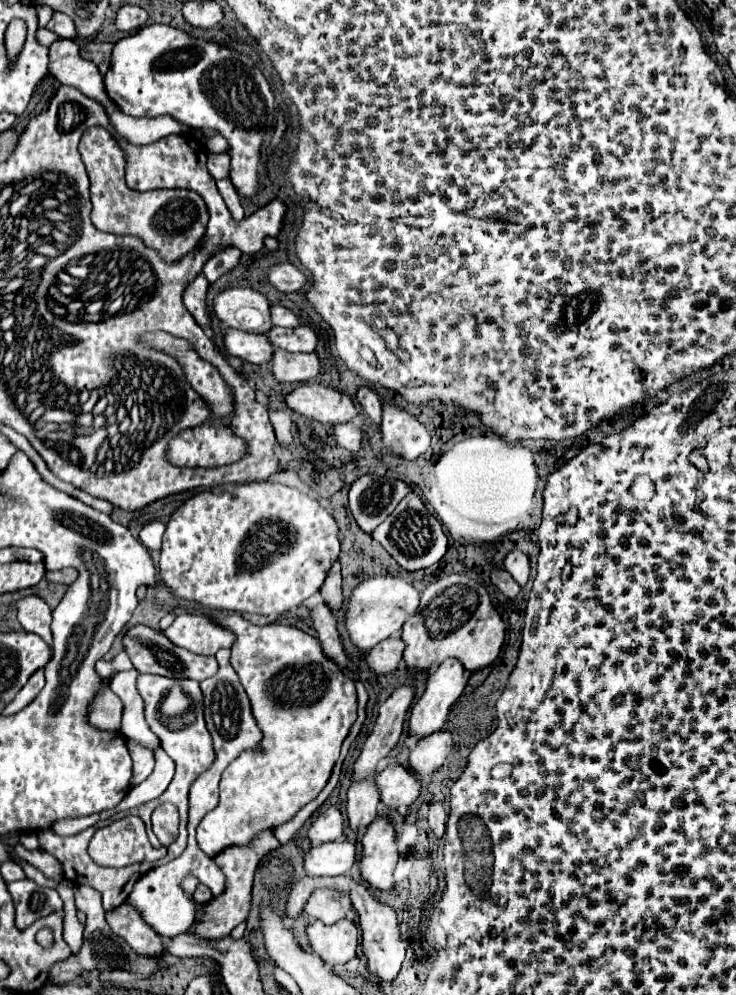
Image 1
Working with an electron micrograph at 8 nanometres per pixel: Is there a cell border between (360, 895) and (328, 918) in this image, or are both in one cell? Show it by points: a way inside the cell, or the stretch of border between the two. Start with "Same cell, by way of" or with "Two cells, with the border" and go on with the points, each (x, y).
Two cells, with the border (303, 916), (305, 904), (309, 901), (311, 894), (315, 892), (315, 890), (321, 888), (335, 889), (343, 892), (348, 892), (350, 894), (354, 909)

